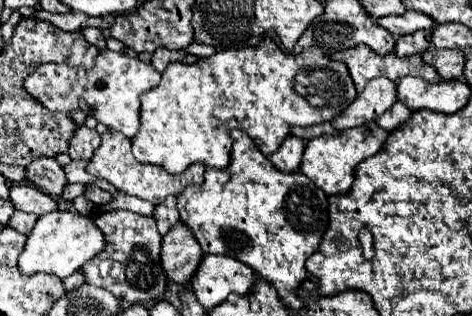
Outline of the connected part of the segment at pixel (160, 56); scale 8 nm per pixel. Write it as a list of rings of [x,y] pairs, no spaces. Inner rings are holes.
[[[159,47],[159,49],[153,53],[153,57],[151,57],[151,63],[153,63],[153,67],[155,67],[159,73],[163,73],[165,67],[167,67],[169,63],[173,63],[173,61],[193,63],[193,61],[197,61],[197,57],[193,57],[193,55],[185,53],[185,51],[167,51],[167,49],[163,49],[163,47]]]

